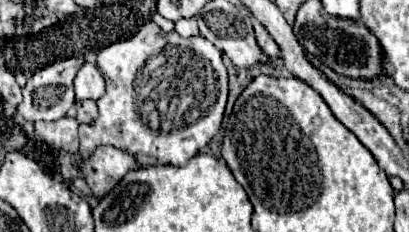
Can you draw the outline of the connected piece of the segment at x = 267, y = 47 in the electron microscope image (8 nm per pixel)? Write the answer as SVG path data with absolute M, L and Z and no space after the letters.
M254 22L254 32L256 32L256 40L258 40L260 48L262 48L270 58L278 58L278 56L280 56L280 46L274 42L274 38L268 34L268 30L266 30L260 22Z

